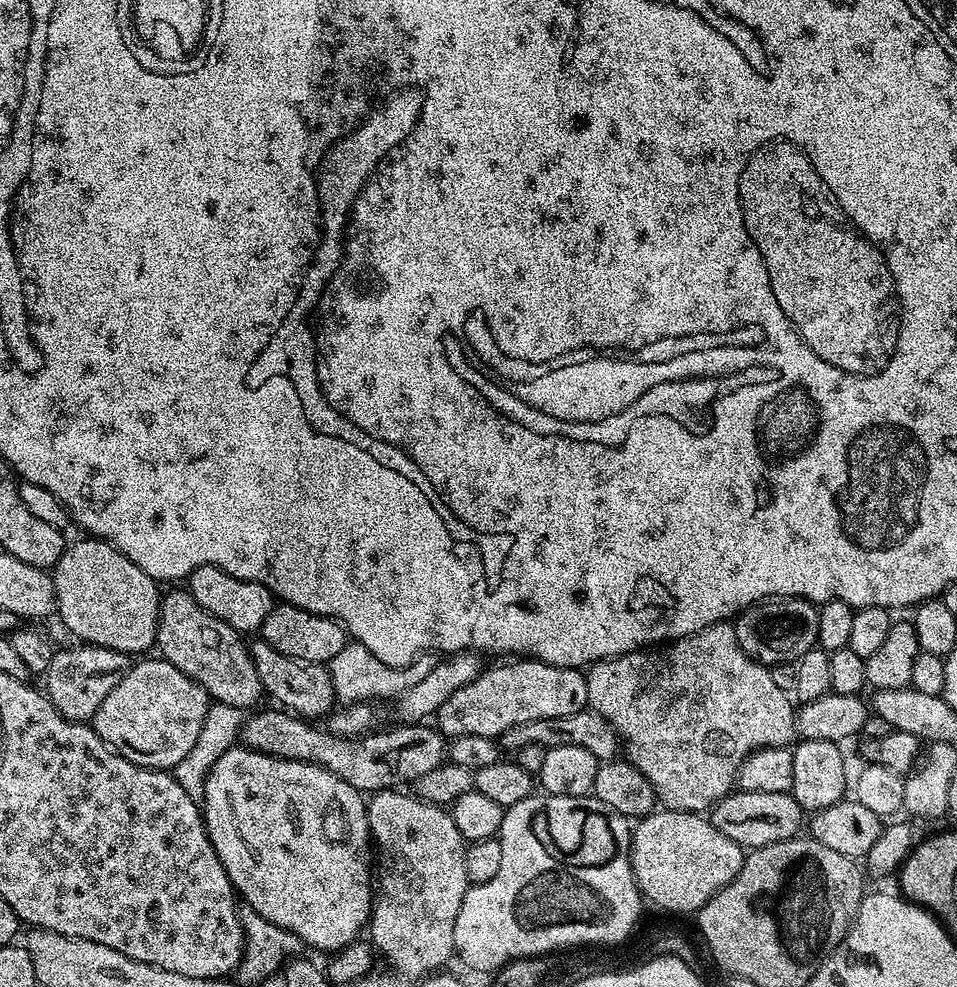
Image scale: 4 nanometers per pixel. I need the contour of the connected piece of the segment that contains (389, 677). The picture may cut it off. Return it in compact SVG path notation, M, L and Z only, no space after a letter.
M348 642L342 650L338 650L338 654L334 654L334 658L328 661L326 667L332 679L332 692L341 705L346 705L376 702L376 699L388 700L391 696L392 699L399 698L406 690L410 690L410 686L422 682L422 678L426 678L426 674L434 670L437 662L435 655L421 654L413 664L407 664L405 668L391 668L386 666L386 662L374 658L374 654L366 650L366 646Z

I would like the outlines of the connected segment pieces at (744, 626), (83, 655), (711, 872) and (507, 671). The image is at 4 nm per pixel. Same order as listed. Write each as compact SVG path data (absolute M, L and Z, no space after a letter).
M781 596L761 600L759 604L751 604L743 612L735 617L734 627L738 646L751 660L757 660L759 664L771 666L774 664L795 664L811 648L817 647L818 638L818 608L811 600L804 600L801 596Z
M81 643L80 648L60 648L50 658L50 666L42 674L43 691L47 698L66 719L81 722L91 721L92 715L102 706L106 694L126 678L134 660L127 652L98 648L94 644Z
M654 810L635 821L630 855L636 884L651 903L653 900L668 912L696 914L719 888L735 878L746 852L699 812Z
M520 658L515 662L516 664L504 664L508 662L500 662L497 668L492 666L485 667L484 671L480 673L478 678L474 678L474 682L466 682L466 686L462 686L462 690L454 690L454 694L450 694L450 698L446 698L446 702L442 702L442 706L437 710L434 717L434 724L437 729L445 737L451 738L454 736L465 736L466 734L478 734L479 736L491 736L499 738L504 731L510 730L511 727L518 726L522 723L528 723L531 720L544 718L562 718L564 715L578 714L579 711L588 708L588 678L581 669L578 668L559 668L553 664L543 664L540 660L531 658Z

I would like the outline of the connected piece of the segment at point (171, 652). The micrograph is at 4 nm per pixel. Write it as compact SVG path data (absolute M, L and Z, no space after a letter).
M165 591L163 593L160 602L158 634L155 642L155 647L160 648L159 655L163 659L170 661L174 666L178 666L178 670L182 670L182 674L186 674L194 682L198 682L203 686L215 703L248 710L256 706L251 706L251 704L258 703L260 696L265 695L265 690L258 678L258 670L254 670L249 645L246 640L244 644L244 640L245 637L230 626L226 626L226 622L222 622L218 618L214 618L214 614L202 610L202 606L198 606L198 602L194 602L194 598L188 591Z

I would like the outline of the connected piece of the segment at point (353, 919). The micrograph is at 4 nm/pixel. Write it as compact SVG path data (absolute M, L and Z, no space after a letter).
M237 746L226 750L214 762L214 766L208 771L208 777L204 783L204 799L202 801L204 824L208 828L208 837L230 878L236 895L243 903L254 909L266 922L274 922L274 926L285 928L292 933L297 941L309 944L320 952L331 954L339 948L345 948L365 931L368 917L372 910L372 898L374 895L374 852L370 847L368 835L368 810L365 797L350 782L342 782L330 770L320 768L316 764L307 764L297 760L283 760L270 754L256 752L253 748Z

